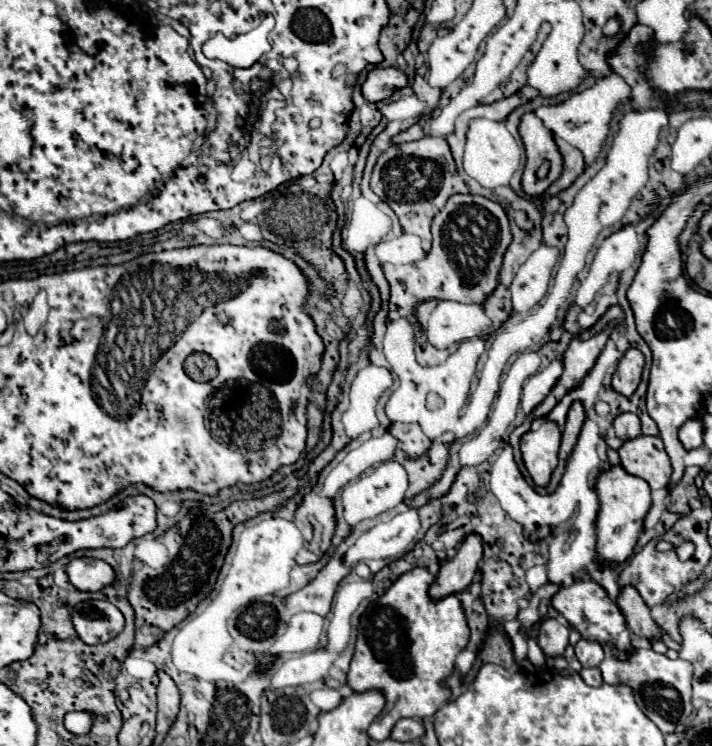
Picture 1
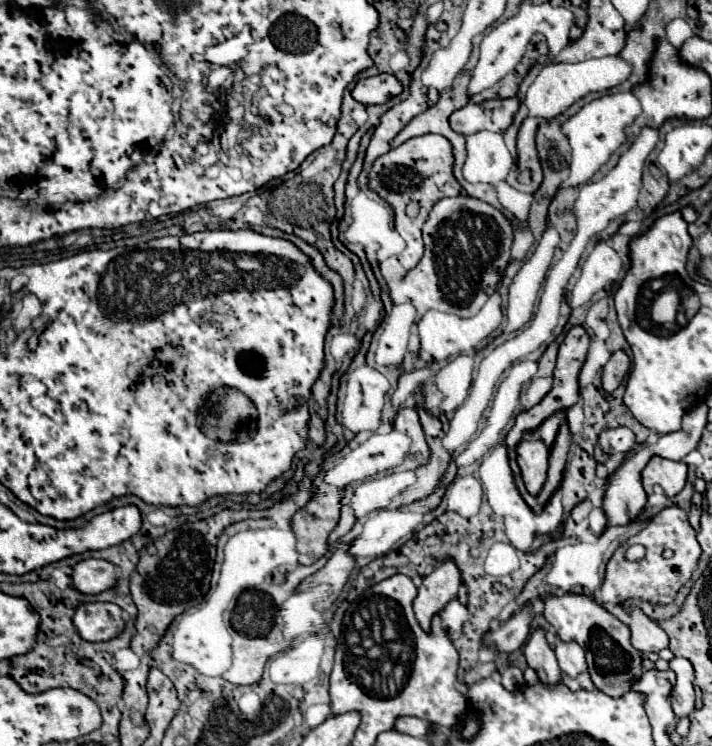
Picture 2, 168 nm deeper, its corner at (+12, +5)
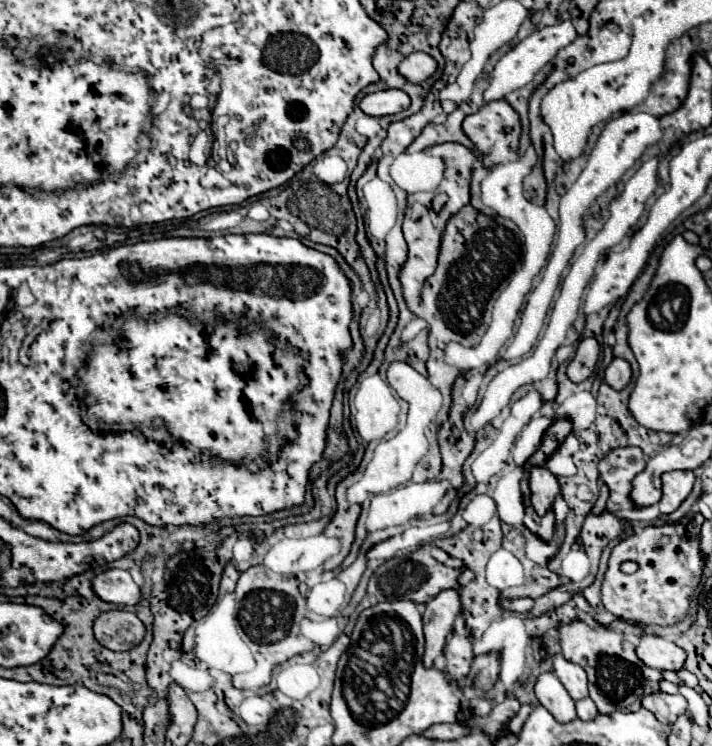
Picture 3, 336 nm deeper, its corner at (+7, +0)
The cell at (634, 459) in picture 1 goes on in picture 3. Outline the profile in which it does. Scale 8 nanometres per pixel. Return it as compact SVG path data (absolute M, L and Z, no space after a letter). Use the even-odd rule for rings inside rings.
M667 472L663 474L663 498L659 502L659 510L661 514L671 514L675 512L683 500L691 494L695 482L695 474L693 472Z

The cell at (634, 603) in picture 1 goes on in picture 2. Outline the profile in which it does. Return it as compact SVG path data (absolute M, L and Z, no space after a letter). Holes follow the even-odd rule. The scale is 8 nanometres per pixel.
M638 607L626 609L630 615L630 631L632 631L632 645L642 653L652 653L668 647L668 635L660 629L658 623L654 623L644 611Z

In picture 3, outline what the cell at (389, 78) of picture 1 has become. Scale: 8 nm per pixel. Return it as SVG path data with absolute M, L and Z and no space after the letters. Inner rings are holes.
M383 90L383 92L373 92L367 94L361 100L361 110L367 116L391 116L401 110L407 110L411 104L409 96L403 90Z

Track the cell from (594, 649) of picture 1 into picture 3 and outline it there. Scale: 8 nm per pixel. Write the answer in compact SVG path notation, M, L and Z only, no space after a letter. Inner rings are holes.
M561 654L555 656L555 676L561 680L565 690L573 700L587 698L587 676L585 670L569 660L565 660Z

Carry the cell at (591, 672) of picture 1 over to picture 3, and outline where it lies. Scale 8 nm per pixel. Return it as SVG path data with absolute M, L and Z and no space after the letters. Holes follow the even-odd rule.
M591 698L577 700L577 702L575 702L575 706L577 706L577 716L579 716L581 720L593 720L593 718L599 714Z

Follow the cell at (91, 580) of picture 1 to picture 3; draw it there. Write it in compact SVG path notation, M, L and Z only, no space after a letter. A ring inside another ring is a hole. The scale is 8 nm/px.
M107 570L97 574L93 590L101 600L111 604L135 606L141 600L141 590L127 570Z

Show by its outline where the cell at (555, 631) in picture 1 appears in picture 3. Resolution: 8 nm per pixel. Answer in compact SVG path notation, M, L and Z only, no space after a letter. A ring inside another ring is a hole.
M545 672L535 682L535 696L543 708L547 708L553 718L561 724L573 722L577 718L575 714L575 702L565 692L563 684L557 680L553 672Z

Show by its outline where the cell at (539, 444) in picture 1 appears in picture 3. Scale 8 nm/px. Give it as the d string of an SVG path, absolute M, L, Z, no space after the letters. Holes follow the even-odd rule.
M537 466L531 468L531 478L529 478L529 486L531 486L531 502L537 514L545 514L553 502L555 496L559 494L559 482L557 478L545 468L545 466Z

